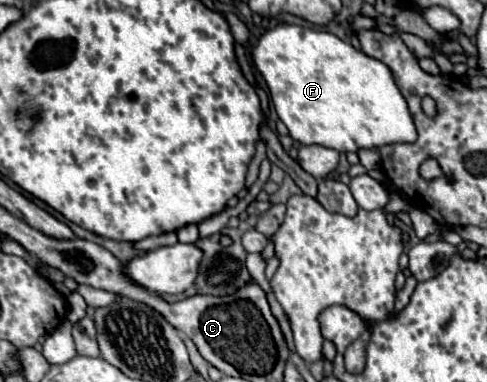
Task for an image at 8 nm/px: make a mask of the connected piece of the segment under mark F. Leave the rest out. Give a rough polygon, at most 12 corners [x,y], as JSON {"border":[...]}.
{"border":[[328,31],[252,51],[302,145],[414,143],[392,71]]}

